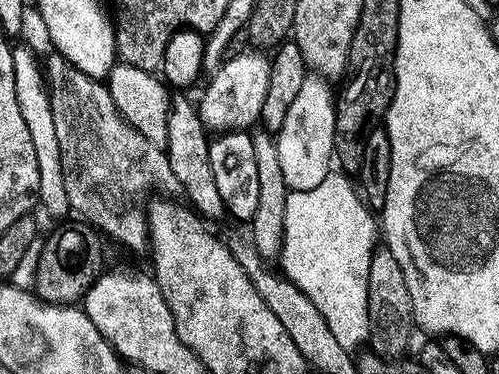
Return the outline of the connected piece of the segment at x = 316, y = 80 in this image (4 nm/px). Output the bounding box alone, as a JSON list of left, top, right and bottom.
[277,74,337,192]

